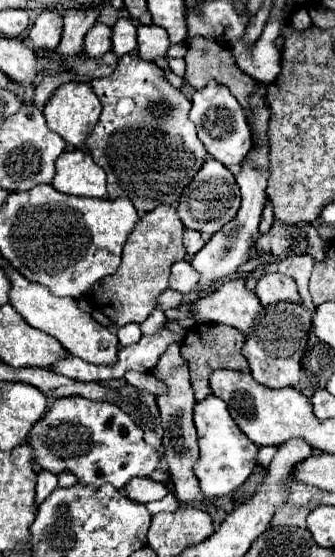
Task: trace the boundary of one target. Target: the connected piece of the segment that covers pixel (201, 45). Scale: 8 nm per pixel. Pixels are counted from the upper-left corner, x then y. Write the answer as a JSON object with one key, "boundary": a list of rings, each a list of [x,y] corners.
{"boundary":[[[192,38],[188,42],[188,52],[184,60],[186,80],[194,88],[202,88],[210,78],[214,78],[220,84],[228,86],[242,108],[248,112],[248,94],[256,88],[256,82],[252,82],[248,74],[242,74],[242,70],[238,70],[228,46],[210,42],[206,38]]]}

